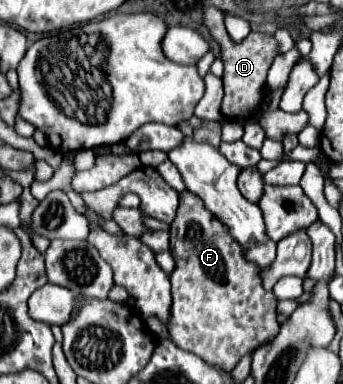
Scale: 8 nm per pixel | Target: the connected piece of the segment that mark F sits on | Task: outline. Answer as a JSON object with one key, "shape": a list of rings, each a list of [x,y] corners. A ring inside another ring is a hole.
{"shape":[[[180,192],[178,214],[170,228],[170,252],[176,258],[176,270],[170,274],[172,282],[172,308],[168,318],[168,332],[172,342],[182,348],[214,362],[214,366],[234,368],[240,358],[264,342],[270,342],[280,326],[276,322],[276,300],[264,300],[266,290],[258,274],[258,266],[244,256],[244,248],[230,236],[228,228],[206,210],[202,198],[196,198],[194,192]]]}

